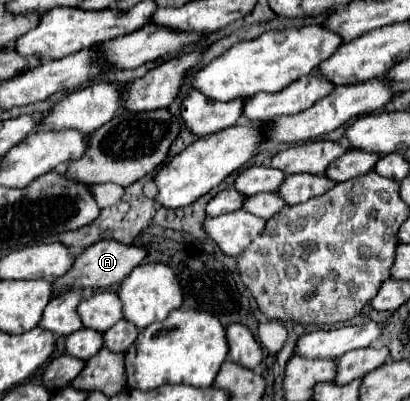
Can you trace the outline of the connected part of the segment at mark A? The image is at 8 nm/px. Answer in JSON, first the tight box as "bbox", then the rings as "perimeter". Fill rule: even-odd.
{"bbox":[54,240,148,292],"perimeter":[[[100,240],[96,244],[92,244],[90,248],[86,248],[74,262],[72,270],[62,276],[60,280],[54,282],[54,292],[66,292],[66,290],[74,290],[74,288],[110,288],[116,286],[124,280],[124,276],[128,276],[128,272],[132,272],[132,268],[136,268],[144,258],[148,256],[148,250],[144,246],[134,246],[134,244],[122,244],[116,240]]]}

